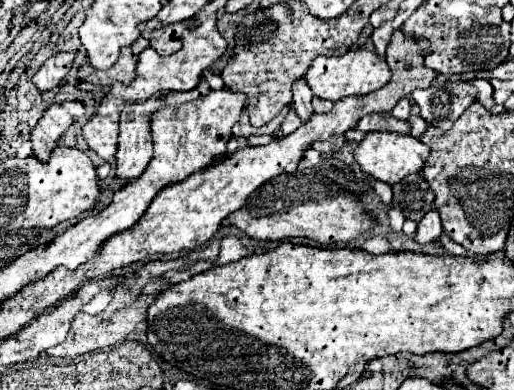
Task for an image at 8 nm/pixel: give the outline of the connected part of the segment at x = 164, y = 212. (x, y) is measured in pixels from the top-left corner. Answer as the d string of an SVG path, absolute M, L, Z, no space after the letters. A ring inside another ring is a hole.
M394 32L394 40L390 40L390 48L386 50L386 62L392 70L390 84L386 88L380 88L378 92L370 92L370 96L346 96L346 100L334 102L334 108L326 114L312 114L308 122L304 122L298 130L294 130L288 136L274 136L270 144L266 146L246 146L230 156L222 156L218 162L202 168L196 174L190 174L182 182L168 184L158 192L158 196L152 200L150 208L146 210L146 216L132 228L132 232L122 232L122 236L112 236L106 242L106 248L102 248L102 256L88 260L86 264L80 264L76 270L68 268L56 268L46 278L30 284L22 292L22 326L34 316L52 310L58 306L60 300L72 296L76 288L80 288L86 280L106 276L116 268L128 266L138 260L146 260L152 254L170 254L180 250L190 250L196 246L202 246L208 242L220 228L220 222L242 208L242 204L248 200L248 196L260 188L262 184L270 182L272 178L280 176L282 172L294 172L304 152L316 142L316 140L328 140L336 134L346 134L352 130L358 120L364 114L372 112L392 112L394 104L410 96L414 88L428 88L434 80L436 72L424 68L424 58L430 54L430 46L424 40L412 40L408 36L402 36L402 32Z

